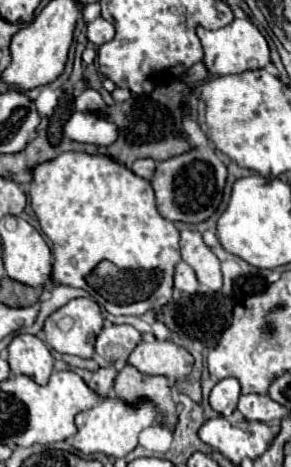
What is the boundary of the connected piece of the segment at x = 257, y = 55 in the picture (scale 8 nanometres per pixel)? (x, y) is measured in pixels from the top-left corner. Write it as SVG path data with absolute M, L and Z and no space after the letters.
M234 19L230 25L208 31L198 27L198 37L204 47L204 63L212 75L236 75L244 71L254 71L254 69L264 69L270 63L270 49L262 33L244 19Z

